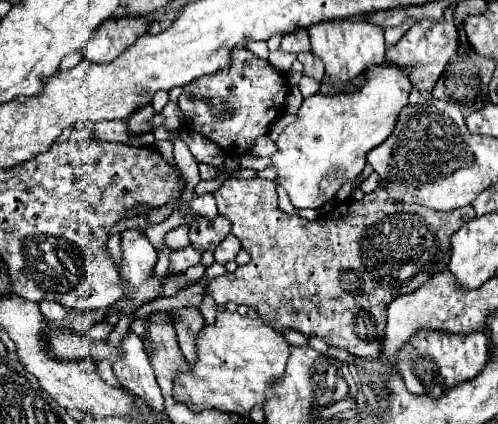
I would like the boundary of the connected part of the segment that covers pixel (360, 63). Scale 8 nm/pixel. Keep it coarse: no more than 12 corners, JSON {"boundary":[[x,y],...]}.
{"boundary":[[366,18],[308,28],[334,88],[384,64],[384,30]]}

